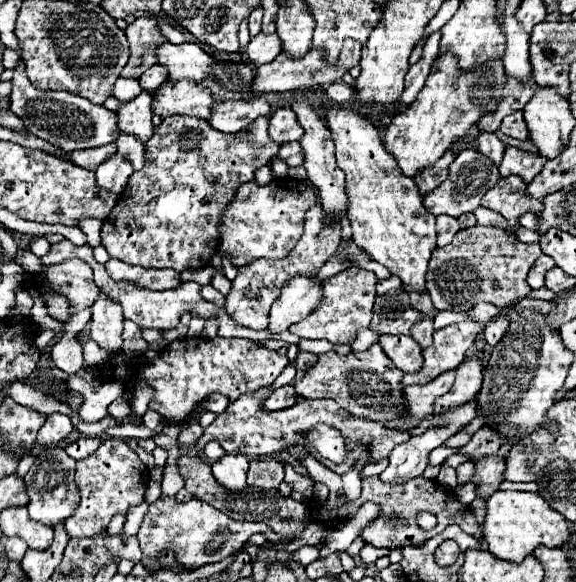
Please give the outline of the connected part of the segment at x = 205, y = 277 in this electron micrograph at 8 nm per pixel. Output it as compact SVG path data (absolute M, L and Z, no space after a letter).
M210 265L196 271L184 271L181 273L182 282L194 281L200 285L208 285L214 276L214 268Z

